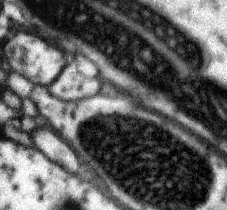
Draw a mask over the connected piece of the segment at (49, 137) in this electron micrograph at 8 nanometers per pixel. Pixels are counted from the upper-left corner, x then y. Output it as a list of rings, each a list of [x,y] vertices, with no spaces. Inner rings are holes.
[[[42,126],[41,129],[33,129],[29,132],[29,137],[33,139],[35,148],[46,154],[51,161],[63,165],[63,169],[69,173],[76,174],[78,169],[82,168],[83,165],[77,159],[72,147],[49,127]]]

